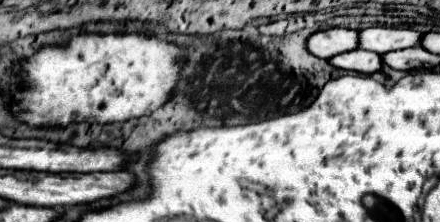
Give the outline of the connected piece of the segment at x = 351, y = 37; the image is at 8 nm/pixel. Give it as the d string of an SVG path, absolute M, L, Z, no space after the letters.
M342 27L316 31L306 39L306 49L320 59L330 59L342 51L352 51L356 47L358 47L358 33Z

